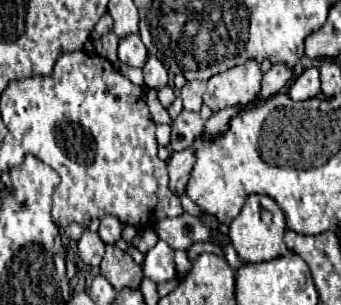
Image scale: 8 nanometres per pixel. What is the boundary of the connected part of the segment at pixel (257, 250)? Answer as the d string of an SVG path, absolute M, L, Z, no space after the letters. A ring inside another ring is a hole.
M250 195L246 199L240 215L232 221L228 237L244 263L262 263L262 261L270 261L270 259L284 255L284 251L286 251L284 241L282 241L284 231L286 231L286 221L284 221L284 215L282 215L280 207L276 205L276 201L272 201L270 197Z

